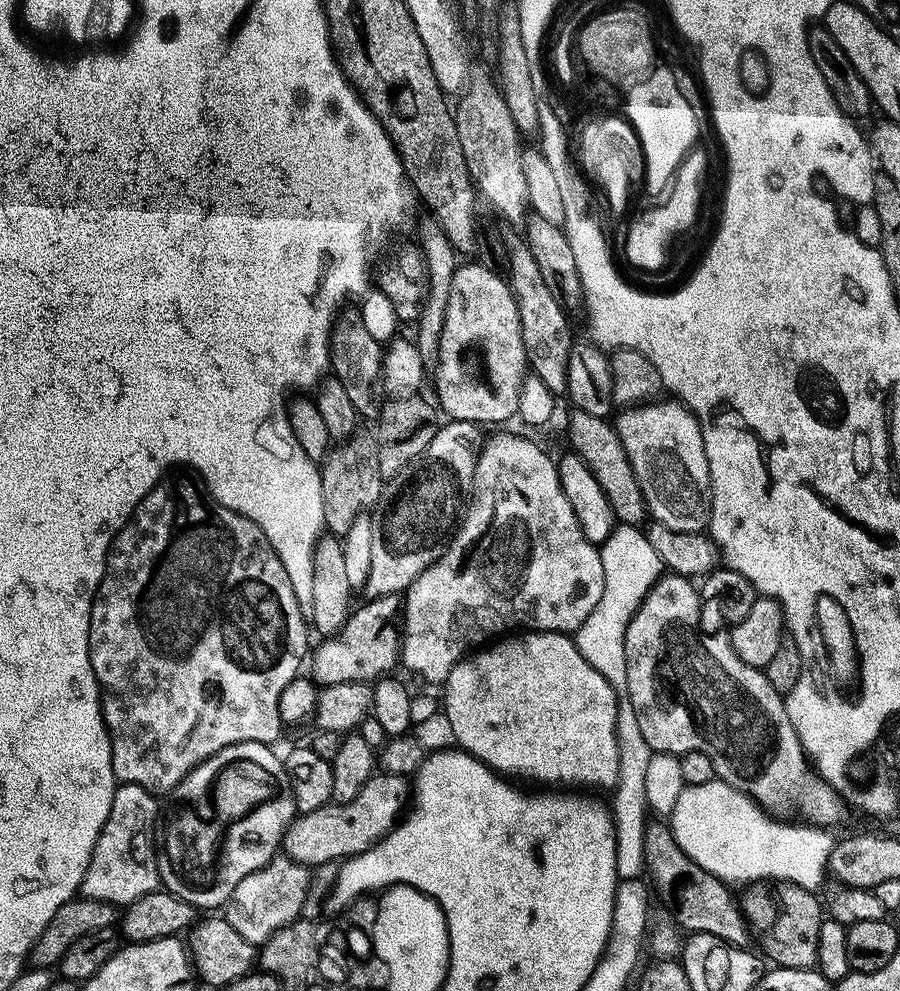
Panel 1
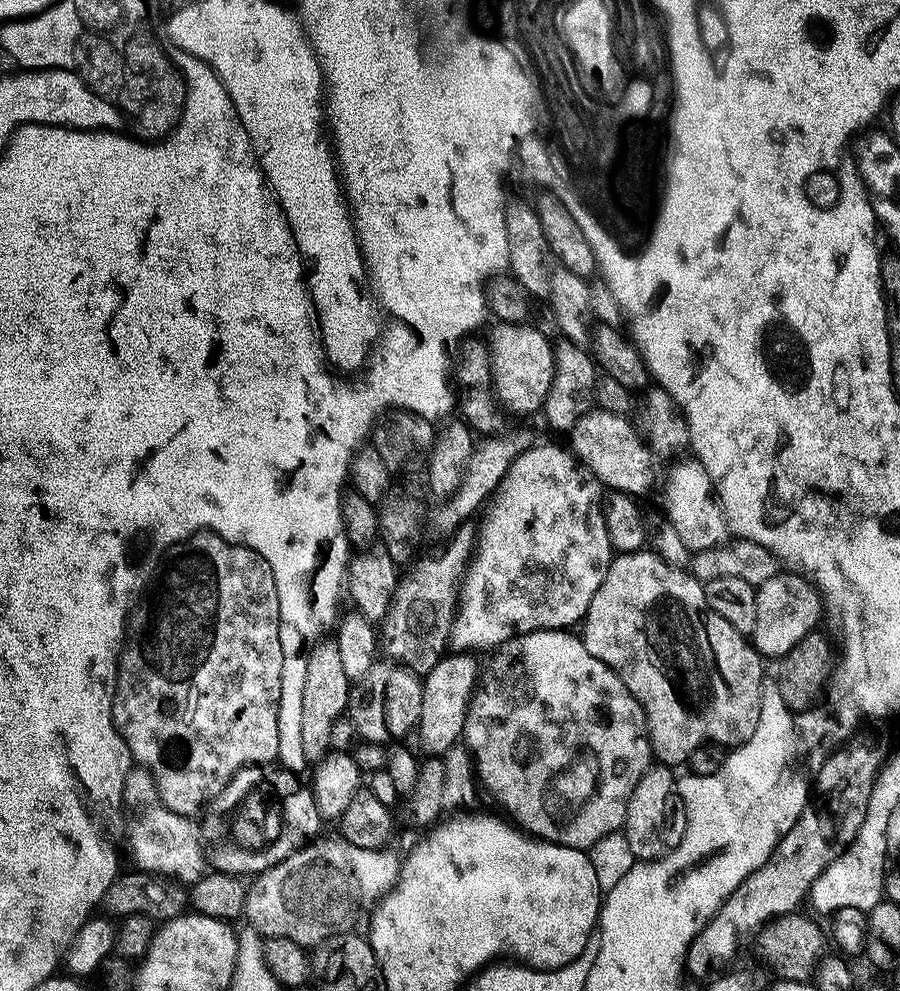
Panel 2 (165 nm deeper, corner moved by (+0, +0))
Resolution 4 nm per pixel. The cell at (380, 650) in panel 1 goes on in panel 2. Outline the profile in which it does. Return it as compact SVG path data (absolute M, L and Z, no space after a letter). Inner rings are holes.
M472 526L460 527L437 556L417 559L414 567L403 573L392 608L382 623L383 655L388 655L385 657L391 663L412 669L421 678L429 676L444 660L452 643L460 586L478 547L477 529L468 527Z

